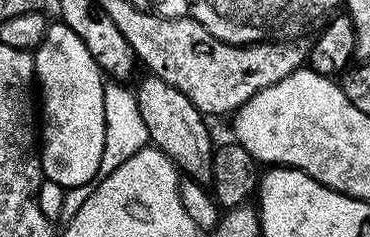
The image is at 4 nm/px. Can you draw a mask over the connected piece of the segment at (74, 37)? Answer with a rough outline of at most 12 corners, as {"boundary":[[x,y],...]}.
{"boundary":[[70,26],[34,49],[43,175],[97,179],[105,77]]}

